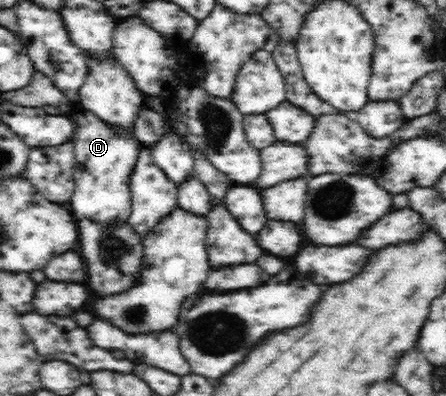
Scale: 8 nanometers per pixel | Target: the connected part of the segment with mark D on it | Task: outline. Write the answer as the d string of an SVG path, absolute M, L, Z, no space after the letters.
M91 111L73 112L77 120L73 135L75 191L70 198L70 211L77 220L91 219L96 223L126 224L131 214L129 176L136 165L142 146L132 136L108 125Z

